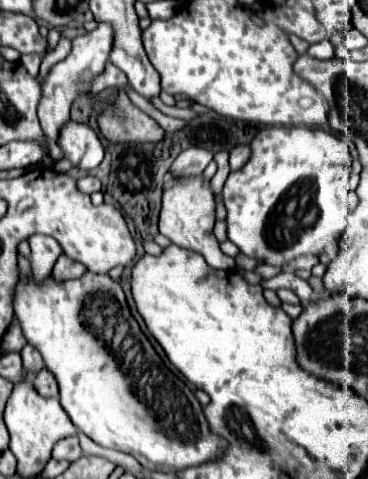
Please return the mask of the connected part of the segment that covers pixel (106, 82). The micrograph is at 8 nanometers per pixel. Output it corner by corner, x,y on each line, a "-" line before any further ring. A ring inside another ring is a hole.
107,64
105,72
93,82
93,94
105,88
123,88
125,84
127,84
127,76
123,76
123,72
119,72
119,68
115,68
113,64

